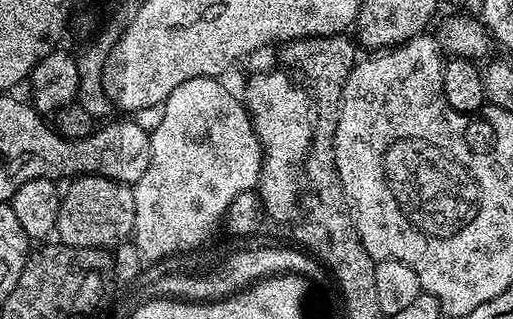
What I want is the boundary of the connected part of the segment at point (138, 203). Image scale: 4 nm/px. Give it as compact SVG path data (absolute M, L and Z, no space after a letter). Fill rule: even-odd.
M193 78L192 80L184 80L183 84L174 88L169 96L166 97L160 108L161 116L156 126L151 129L150 135L150 156L148 158L147 171L143 176L140 176L140 180L133 183L133 232L131 234L132 241L137 245L138 251L141 254L150 254L150 256L160 256L164 252L170 252L174 250L178 244L180 248L184 246L190 246L190 243L196 243L199 239L203 238L203 235L207 234L207 231L211 228L211 223L216 218L226 217L226 210L229 205L232 204L232 200L235 200L236 196L240 195L240 192L248 192L255 189L258 184L258 176L262 171L262 146L258 143L258 133L254 130L254 125L250 123L250 114L247 113L243 99L238 98L229 90L228 87L222 83L222 80L218 78Z

